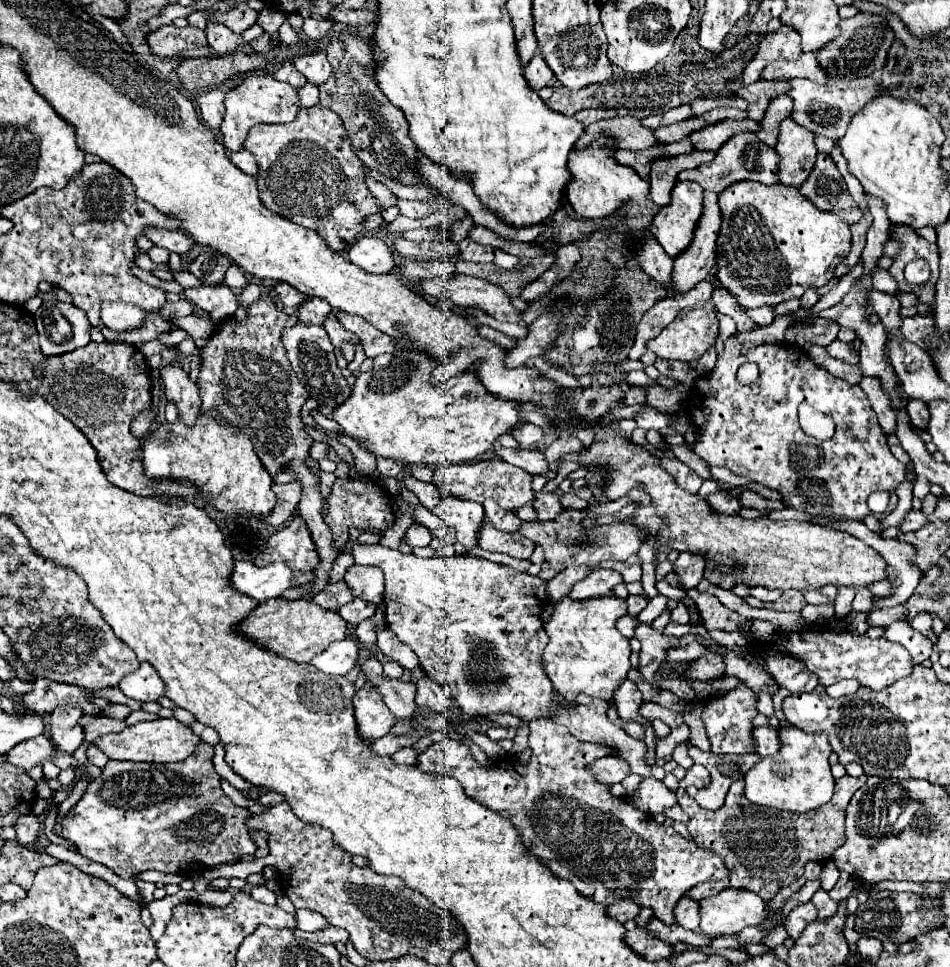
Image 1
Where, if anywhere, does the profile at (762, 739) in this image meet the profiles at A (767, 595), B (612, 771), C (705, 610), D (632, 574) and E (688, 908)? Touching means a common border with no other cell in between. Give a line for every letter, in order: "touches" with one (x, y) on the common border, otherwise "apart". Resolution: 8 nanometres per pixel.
A: apart
B: apart
C: apart
D: apart
E: apart

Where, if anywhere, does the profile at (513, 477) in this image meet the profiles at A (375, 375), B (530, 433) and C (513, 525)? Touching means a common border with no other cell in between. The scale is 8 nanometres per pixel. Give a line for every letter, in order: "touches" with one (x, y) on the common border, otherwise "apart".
A: touches (453, 464)
B: apart
C: touches (497, 504)

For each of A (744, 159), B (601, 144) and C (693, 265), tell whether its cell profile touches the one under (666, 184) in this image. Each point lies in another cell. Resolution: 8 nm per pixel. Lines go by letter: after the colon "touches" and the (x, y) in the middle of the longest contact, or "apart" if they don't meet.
A: touches (696, 167)
B: touches (648, 188)
C: apart

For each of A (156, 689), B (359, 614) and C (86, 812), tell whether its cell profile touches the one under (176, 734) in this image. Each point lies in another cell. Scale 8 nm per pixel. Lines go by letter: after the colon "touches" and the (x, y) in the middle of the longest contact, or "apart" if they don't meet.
A: apart
B: apart
C: touches (156, 763)

